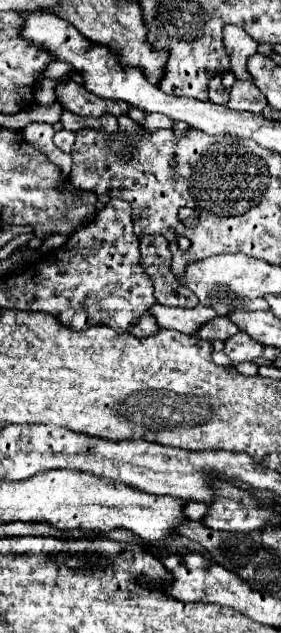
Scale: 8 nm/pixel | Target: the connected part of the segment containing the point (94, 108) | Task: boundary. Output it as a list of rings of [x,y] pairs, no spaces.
[[[74,81],[58,83],[56,95],[64,105],[64,109],[82,117],[102,117],[106,113],[118,117],[122,113],[128,113],[130,109],[130,105],[126,103],[112,103],[108,99],[100,99],[98,95],[92,95],[88,89],[84,89]]]

